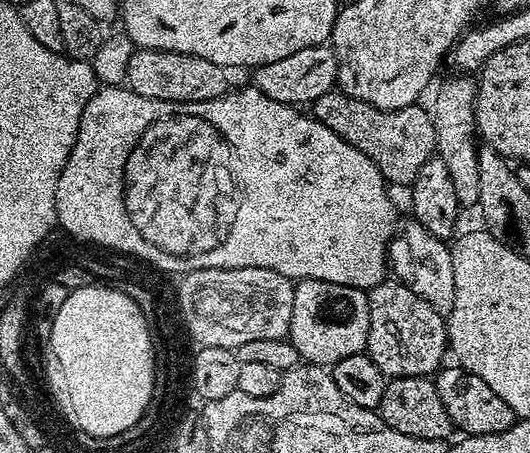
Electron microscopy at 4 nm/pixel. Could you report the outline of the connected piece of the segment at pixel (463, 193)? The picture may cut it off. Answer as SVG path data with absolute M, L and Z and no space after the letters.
M469 76L457 77L461 78L449 78L438 88L437 95L433 98L431 115L434 124L436 153L443 160L443 164L447 164L447 172L451 172L451 185L455 187L457 205L461 208L465 208L465 206L473 208L477 206L479 200L479 160L477 159L479 142L475 137L478 133L476 124L477 82Z

